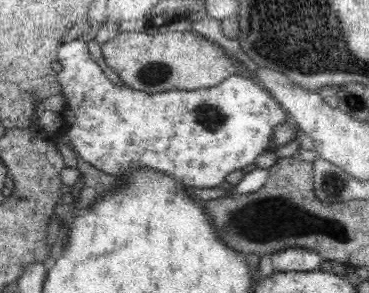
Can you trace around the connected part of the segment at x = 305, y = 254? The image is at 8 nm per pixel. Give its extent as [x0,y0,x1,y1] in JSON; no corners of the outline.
[272,248,323,272]

